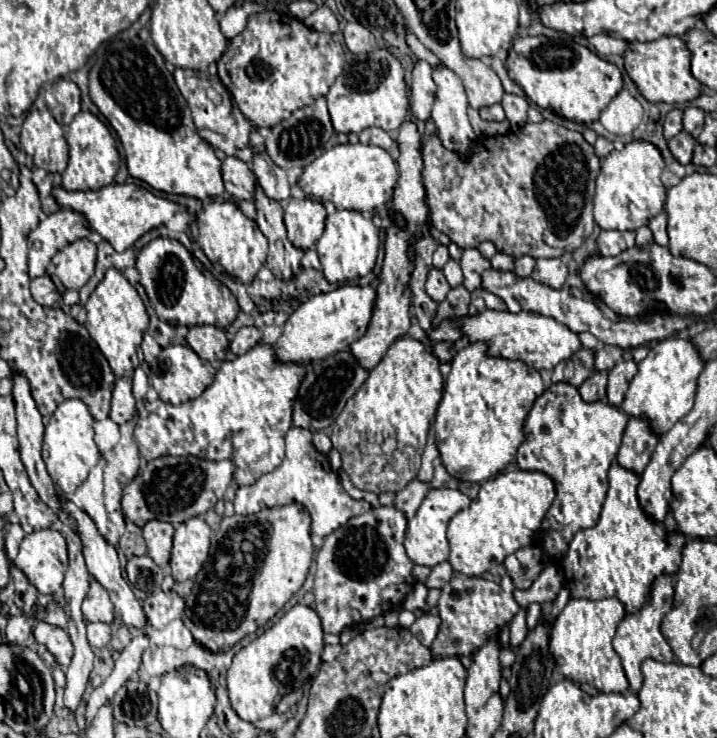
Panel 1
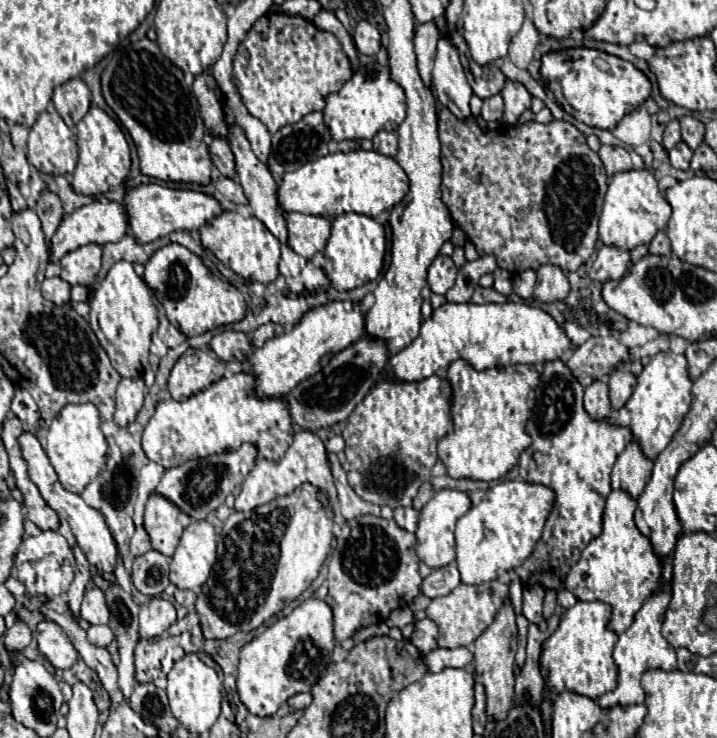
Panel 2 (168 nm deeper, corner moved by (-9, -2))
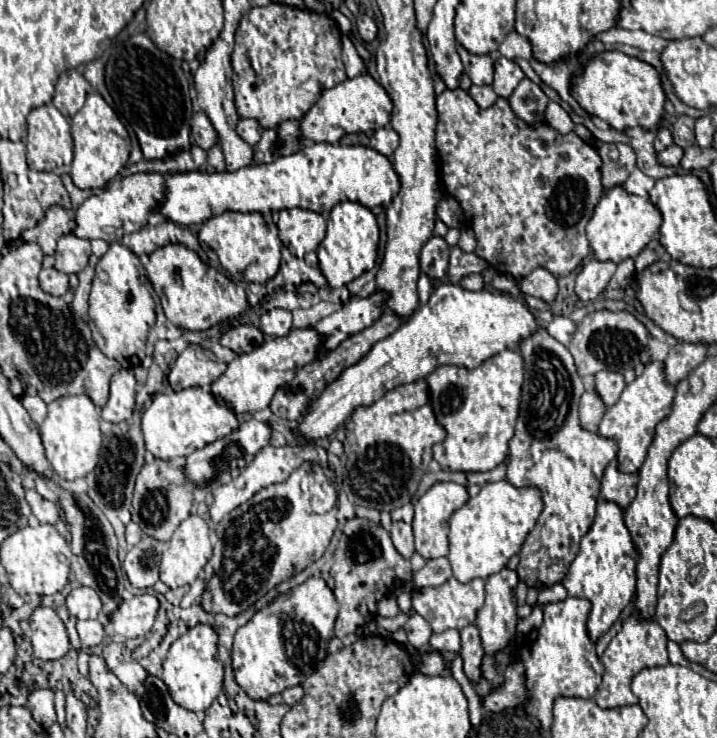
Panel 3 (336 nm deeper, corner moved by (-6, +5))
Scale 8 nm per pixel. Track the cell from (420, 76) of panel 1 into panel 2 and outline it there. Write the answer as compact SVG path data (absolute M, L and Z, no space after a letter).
M423 23L417 25L415 31L415 55L417 55L417 69L425 83L425 87L431 87L431 75L433 75L433 57L437 53L437 41L439 31L435 23Z

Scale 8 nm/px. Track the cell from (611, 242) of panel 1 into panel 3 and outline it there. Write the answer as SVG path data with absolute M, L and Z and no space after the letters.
M594 258L584 262L580 274L576 276L576 286L574 286L578 300L582 302L596 300L604 292L610 278L614 276L614 270L616 270L614 262L598 262Z

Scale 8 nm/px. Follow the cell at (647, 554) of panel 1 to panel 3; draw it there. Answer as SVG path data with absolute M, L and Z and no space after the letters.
M598 502L596 518L580 542L580 550L574 562L568 568L568 574L562 580L562 586L568 590L568 596L590 600L592 608L588 614L586 630L590 640L596 644L612 624L618 620L622 610L630 604L636 590L636 548L632 544L630 532L624 526L622 510L614 502Z

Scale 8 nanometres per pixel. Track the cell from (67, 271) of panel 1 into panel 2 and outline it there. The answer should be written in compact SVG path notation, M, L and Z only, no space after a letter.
M83 245L61 259L61 279L69 285L89 287L101 269L101 247Z

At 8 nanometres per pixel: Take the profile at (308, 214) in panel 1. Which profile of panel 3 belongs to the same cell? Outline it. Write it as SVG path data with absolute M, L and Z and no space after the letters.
M290 208L280 212L278 230L282 244L294 256L302 258L306 252L312 252L320 246L326 234L326 220L312 210Z

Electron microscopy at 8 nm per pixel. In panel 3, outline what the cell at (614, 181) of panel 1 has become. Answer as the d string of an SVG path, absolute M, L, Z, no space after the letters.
M616 186L606 190L600 198L594 216L586 226L586 236L596 260L612 260L620 264L626 258L636 258L646 248L646 244L658 234L660 224L662 216L648 198L630 196L622 186Z

